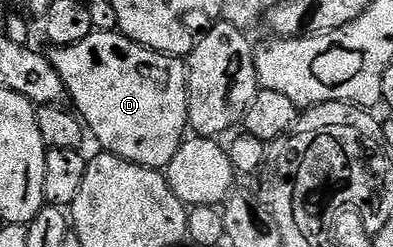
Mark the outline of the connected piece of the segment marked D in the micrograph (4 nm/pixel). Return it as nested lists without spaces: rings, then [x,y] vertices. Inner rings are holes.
[[[120,30],[93,31],[79,45],[53,47],[48,52],[55,73],[63,77],[68,98],[80,115],[90,136],[102,143],[110,155],[137,163],[140,167],[164,169],[182,145],[189,127],[189,76],[184,58],[163,55],[131,41]]]

